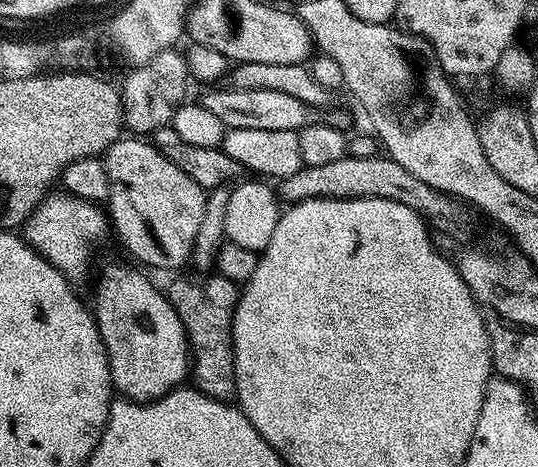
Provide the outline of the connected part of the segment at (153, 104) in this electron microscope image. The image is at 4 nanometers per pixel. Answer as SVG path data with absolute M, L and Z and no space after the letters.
M171 47L152 58L148 65L137 66L130 72L126 82L120 85L122 120L131 134L153 135L160 127L173 122L176 111L187 100L186 81L191 80L190 68L185 56Z

